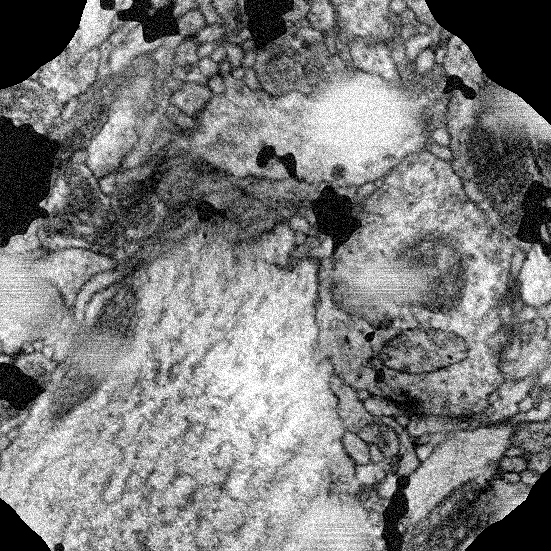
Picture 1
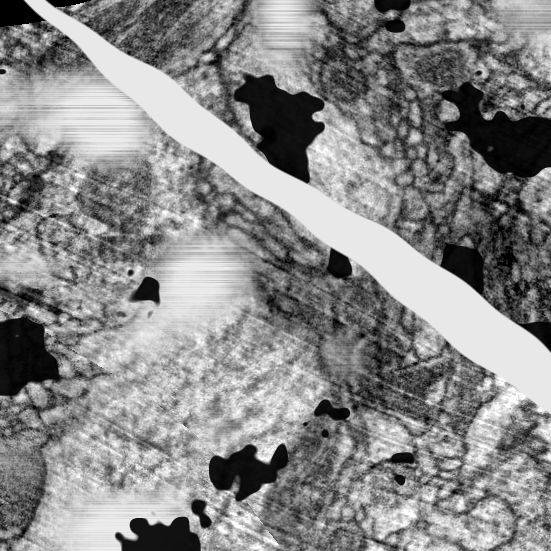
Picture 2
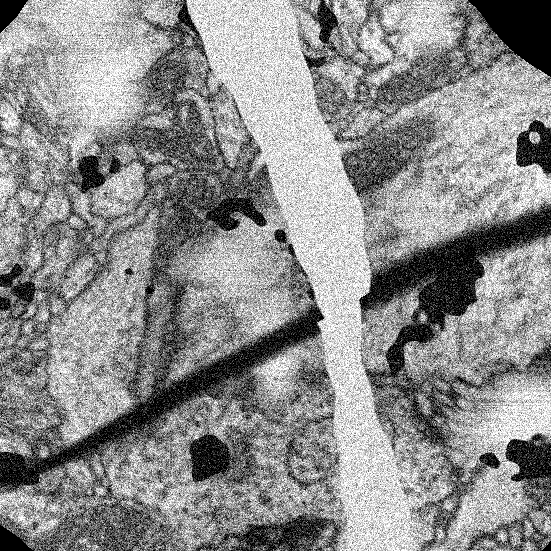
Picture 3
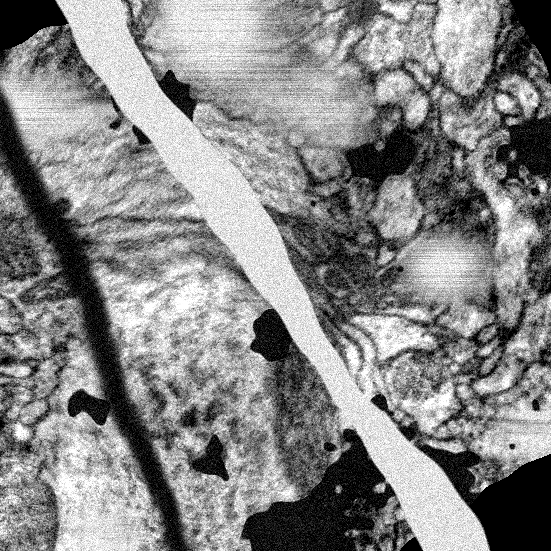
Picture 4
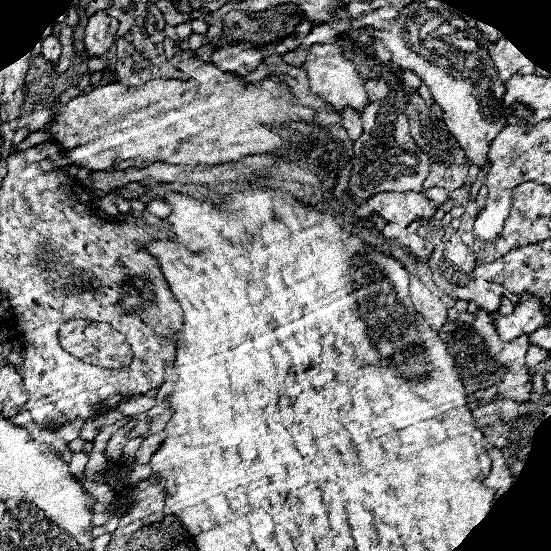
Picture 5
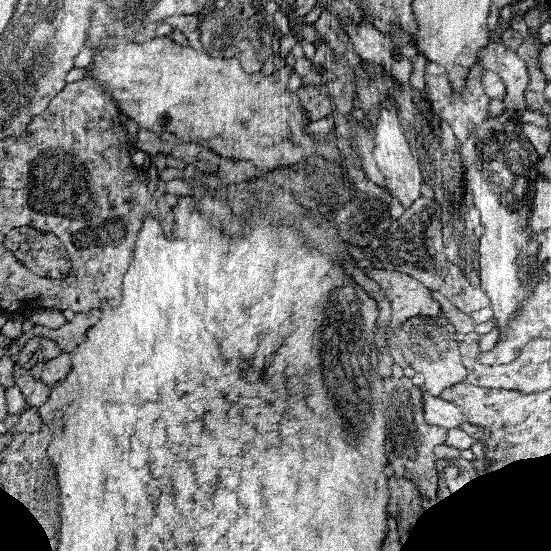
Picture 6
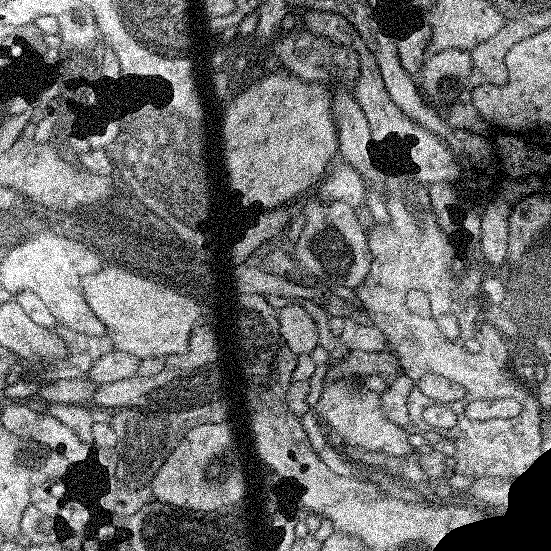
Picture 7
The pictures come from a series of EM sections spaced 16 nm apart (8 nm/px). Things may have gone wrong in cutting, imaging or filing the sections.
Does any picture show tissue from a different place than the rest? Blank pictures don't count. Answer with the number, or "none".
7

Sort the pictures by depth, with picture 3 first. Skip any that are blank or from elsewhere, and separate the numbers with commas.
3, 5, 4, 1, 6, 2

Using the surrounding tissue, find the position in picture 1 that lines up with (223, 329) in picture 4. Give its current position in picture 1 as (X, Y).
(175, 296)

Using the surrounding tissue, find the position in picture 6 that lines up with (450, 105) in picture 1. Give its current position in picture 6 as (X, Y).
(87, 23)

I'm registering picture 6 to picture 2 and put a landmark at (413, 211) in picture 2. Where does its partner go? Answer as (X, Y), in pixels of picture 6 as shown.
(314, 111)

